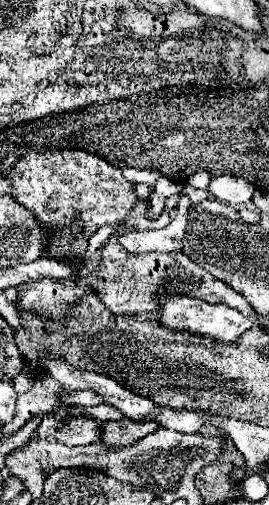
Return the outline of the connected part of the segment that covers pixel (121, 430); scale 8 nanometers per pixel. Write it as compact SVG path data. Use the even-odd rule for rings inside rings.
M122 417L120 421L102 423L100 441L108 447L128 447L134 441L140 441L146 435L154 433L156 429L158 429L158 423L138 423L128 417Z

